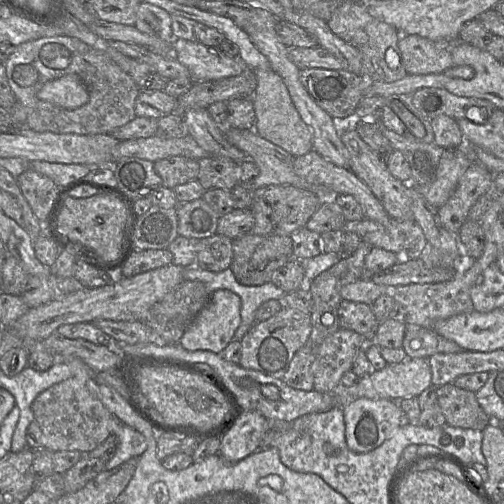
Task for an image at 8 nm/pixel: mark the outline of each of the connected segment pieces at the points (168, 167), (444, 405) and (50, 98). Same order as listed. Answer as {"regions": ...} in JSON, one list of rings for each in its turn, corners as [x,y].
{"regions":[[[[170,156],[154,162],[154,168],[161,177],[163,186],[173,189],[190,180],[197,180],[198,160],[185,156]]],[[[452,382],[438,387],[436,394],[446,423],[450,426],[483,431],[493,421],[472,391],[459,388]]],[[[70,73],[47,82],[37,93],[37,98],[73,110],[88,102],[89,93],[83,80],[77,74]]]]}

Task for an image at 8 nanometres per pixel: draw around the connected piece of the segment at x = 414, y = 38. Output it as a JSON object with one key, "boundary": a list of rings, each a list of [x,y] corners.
{"boundary":[[[402,34],[399,49],[409,75],[443,73],[453,67],[450,44],[416,34]]]}

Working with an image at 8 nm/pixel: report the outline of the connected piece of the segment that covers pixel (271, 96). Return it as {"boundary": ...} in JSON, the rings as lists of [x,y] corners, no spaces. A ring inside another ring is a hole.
{"boundary":[[[272,68],[254,71],[257,86],[252,95],[252,102],[256,114],[256,133],[295,157],[310,152],[313,149],[312,132],[298,113],[283,79]]]}

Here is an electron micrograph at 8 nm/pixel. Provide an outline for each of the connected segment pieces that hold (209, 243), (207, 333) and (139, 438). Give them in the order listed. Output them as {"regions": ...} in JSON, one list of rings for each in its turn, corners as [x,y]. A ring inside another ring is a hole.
{"regions":[[[[217,233],[198,239],[196,265],[212,272],[229,268],[233,259],[232,242],[233,239]]],[[[219,289],[210,295],[202,310],[197,314],[181,337],[181,346],[188,351],[204,350],[221,353],[233,340],[241,323],[241,299],[230,290]]],[[[114,416],[110,420],[110,433],[117,437],[118,445],[114,455],[105,465],[106,470],[114,469],[132,458],[139,458],[147,449],[145,437]]]]}

